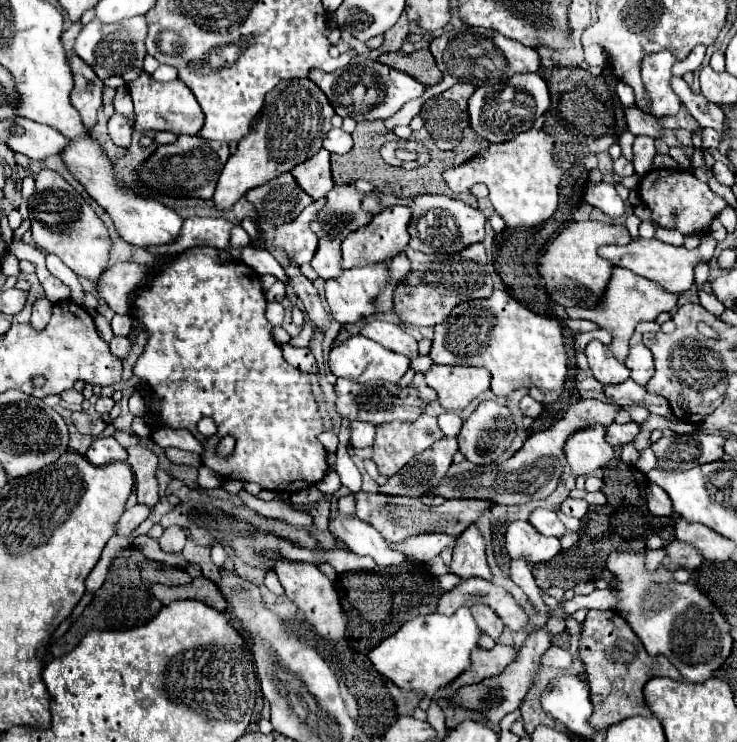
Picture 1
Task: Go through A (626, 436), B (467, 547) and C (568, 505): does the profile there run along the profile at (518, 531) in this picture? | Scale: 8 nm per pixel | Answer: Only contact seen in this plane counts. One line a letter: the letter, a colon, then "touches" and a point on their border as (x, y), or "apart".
A: apart
B: apart
C: apart

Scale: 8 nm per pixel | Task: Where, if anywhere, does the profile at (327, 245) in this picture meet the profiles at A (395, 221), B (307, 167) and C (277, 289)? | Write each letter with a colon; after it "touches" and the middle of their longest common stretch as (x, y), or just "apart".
A: touches (345, 238)
B: touches (329, 191)
C: apart

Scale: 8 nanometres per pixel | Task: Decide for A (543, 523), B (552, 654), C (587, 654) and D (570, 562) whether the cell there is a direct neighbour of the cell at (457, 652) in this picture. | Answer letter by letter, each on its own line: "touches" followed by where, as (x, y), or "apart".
A: apart
B: apart
C: apart
D: apart

